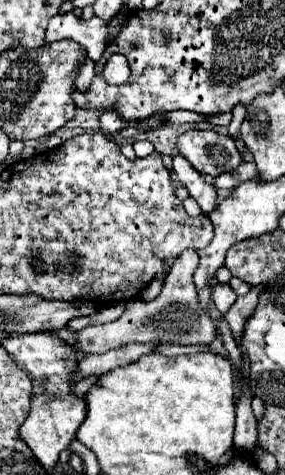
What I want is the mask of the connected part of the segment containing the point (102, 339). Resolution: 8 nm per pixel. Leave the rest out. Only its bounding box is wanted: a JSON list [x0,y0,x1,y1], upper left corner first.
[80,250,216,354]

